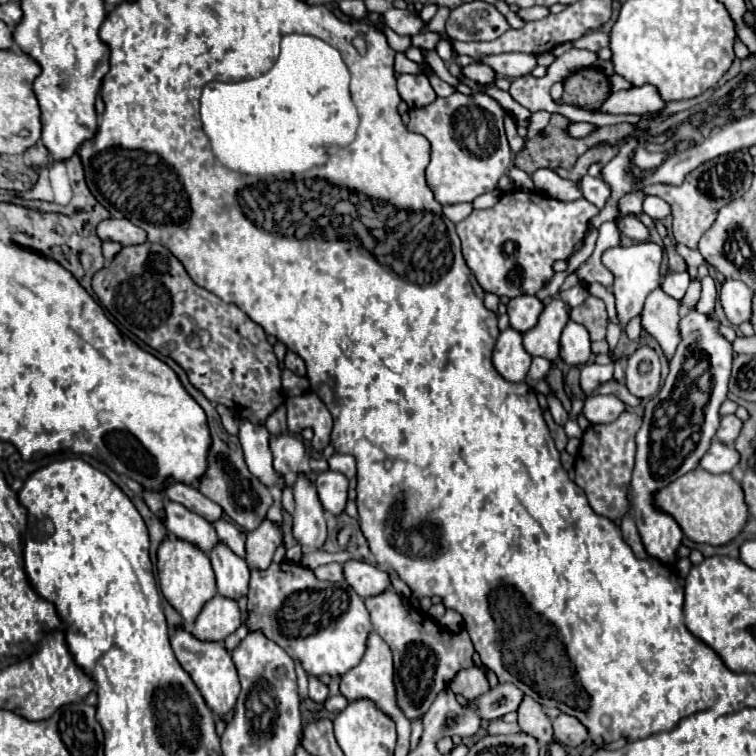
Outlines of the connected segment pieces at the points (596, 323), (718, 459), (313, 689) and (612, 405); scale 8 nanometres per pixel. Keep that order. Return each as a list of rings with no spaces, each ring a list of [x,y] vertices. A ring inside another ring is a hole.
[[[589,297],[583,305],[571,309],[569,319],[575,319],[575,323],[585,325],[589,335],[591,335],[591,341],[605,339],[607,309],[605,309],[605,303],[599,297]]]
[[[713,441],[705,457],[701,459],[701,467],[709,473],[729,473],[739,463],[739,453],[735,447],[729,447],[721,441]]]
[[[309,677],[309,699],[313,703],[325,703],[329,689],[317,679],[317,677]]]
[[[591,395],[587,397],[583,407],[583,415],[591,423],[611,423],[623,411],[625,411],[625,405],[615,395]]]

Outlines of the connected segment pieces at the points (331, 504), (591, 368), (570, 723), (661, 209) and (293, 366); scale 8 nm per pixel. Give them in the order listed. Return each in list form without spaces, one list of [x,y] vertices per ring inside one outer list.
[[[323,471],[317,475],[315,489],[325,511],[341,515],[347,505],[347,477],[335,471]]]
[[[587,363],[581,367],[581,389],[585,395],[591,395],[601,383],[613,379],[613,365]]]
[[[559,715],[553,721],[553,731],[557,741],[567,747],[579,747],[581,743],[587,741],[587,729],[571,715]]]
[[[645,195],[645,199],[643,199],[643,213],[653,217],[653,219],[663,219],[663,217],[669,215],[669,205],[663,199],[655,197],[655,195]]]
[[[289,351],[287,357],[285,357],[285,367],[287,367],[289,371],[293,371],[293,373],[305,377],[305,363],[303,363],[303,359],[301,359],[299,355],[291,353],[291,351]]]

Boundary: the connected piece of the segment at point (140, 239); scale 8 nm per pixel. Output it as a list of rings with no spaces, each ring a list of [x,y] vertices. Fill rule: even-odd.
[[[107,219],[97,227],[97,235],[101,241],[117,241],[125,245],[141,245],[147,241],[147,235],[141,227],[129,223],[129,219]]]

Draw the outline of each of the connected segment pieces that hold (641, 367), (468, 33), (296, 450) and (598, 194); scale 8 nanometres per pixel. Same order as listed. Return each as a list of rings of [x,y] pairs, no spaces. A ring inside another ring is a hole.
[[[641,345],[627,361],[625,369],[627,389],[639,397],[649,399],[659,391],[659,355],[653,347]]]
[[[473,1],[453,9],[445,29],[455,41],[493,41],[509,29],[509,23],[493,5]]]
[[[279,435],[277,439],[271,437],[271,453],[273,467],[281,475],[297,473],[305,459],[305,447],[295,435]]]
[[[585,175],[585,177],[581,179],[579,187],[581,187],[583,197],[585,197],[589,203],[597,205],[597,207],[603,207],[605,201],[609,199],[609,187],[607,187],[607,183],[605,183],[603,179],[599,179],[599,177]]]

